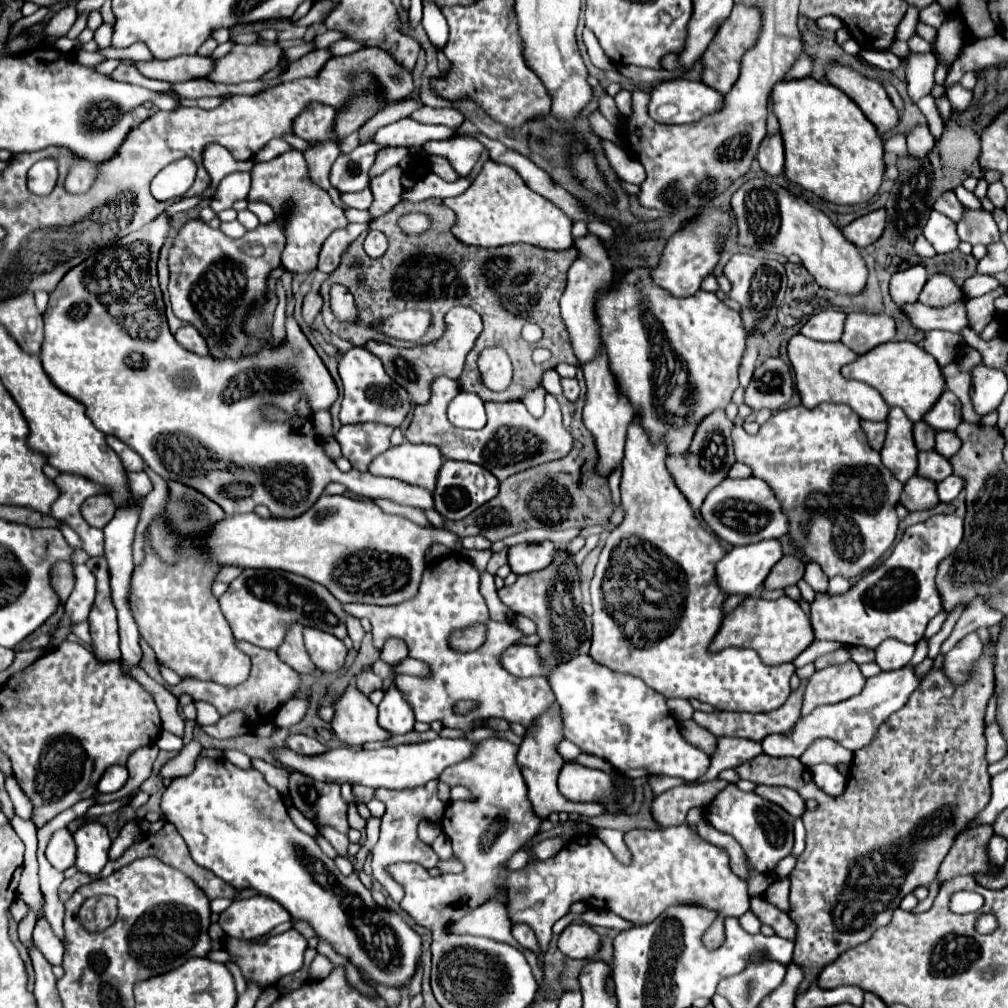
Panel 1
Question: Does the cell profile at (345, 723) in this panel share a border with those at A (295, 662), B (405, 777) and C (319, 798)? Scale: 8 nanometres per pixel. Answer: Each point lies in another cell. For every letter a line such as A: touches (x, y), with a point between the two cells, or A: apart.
A: apart
B: touches (353, 746)
C: apart

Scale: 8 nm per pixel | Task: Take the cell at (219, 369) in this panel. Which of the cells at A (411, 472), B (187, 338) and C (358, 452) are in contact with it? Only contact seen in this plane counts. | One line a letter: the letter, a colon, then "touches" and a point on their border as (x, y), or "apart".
A: touches (400, 479)
B: touches (185, 349)
C: touches (359, 470)

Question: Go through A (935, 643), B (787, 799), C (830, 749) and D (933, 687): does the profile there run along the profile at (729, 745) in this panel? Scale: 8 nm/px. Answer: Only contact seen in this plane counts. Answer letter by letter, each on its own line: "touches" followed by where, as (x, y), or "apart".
A: apart
B: apart
C: apart
D: touches (749, 760)

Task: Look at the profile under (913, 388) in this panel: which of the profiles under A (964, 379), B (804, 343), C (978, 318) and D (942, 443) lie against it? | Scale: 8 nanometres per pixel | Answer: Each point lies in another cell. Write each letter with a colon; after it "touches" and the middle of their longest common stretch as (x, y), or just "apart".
A: touches (943, 378)
B: touches (863, 382)
C: apart
D: apart

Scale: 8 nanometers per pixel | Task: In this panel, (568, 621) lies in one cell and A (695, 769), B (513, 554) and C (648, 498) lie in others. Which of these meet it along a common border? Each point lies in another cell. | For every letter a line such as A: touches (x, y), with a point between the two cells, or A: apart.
A: touches (559, 663)
B: touches (542, 568)
C: touches (591, 635)

